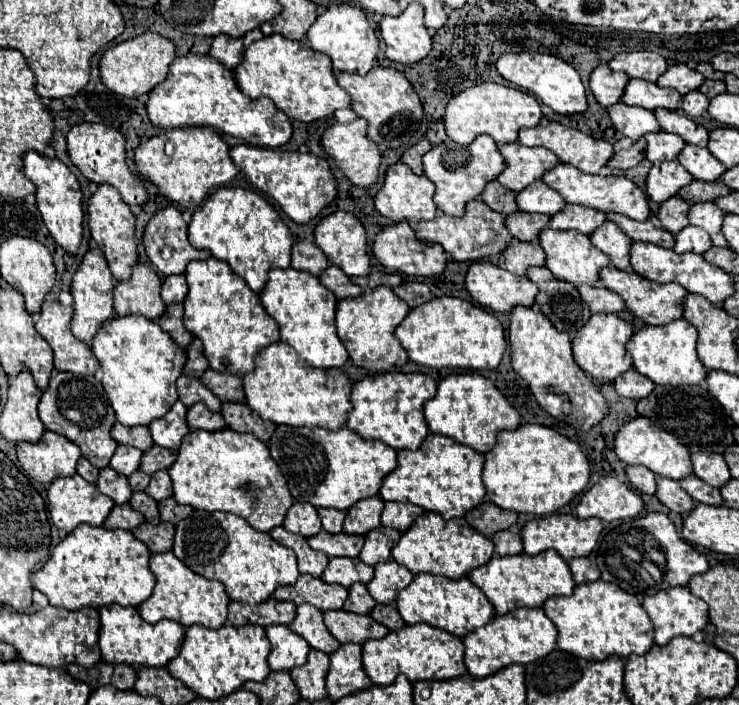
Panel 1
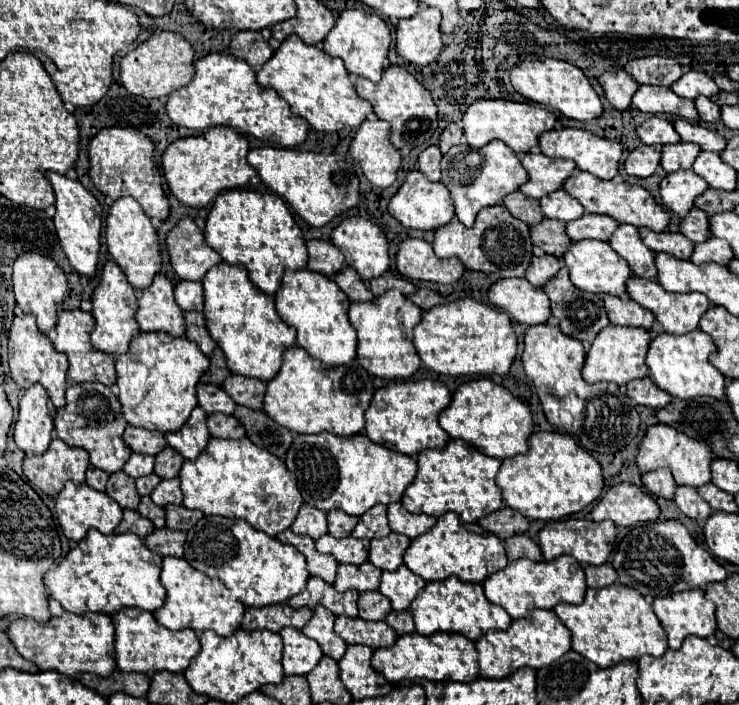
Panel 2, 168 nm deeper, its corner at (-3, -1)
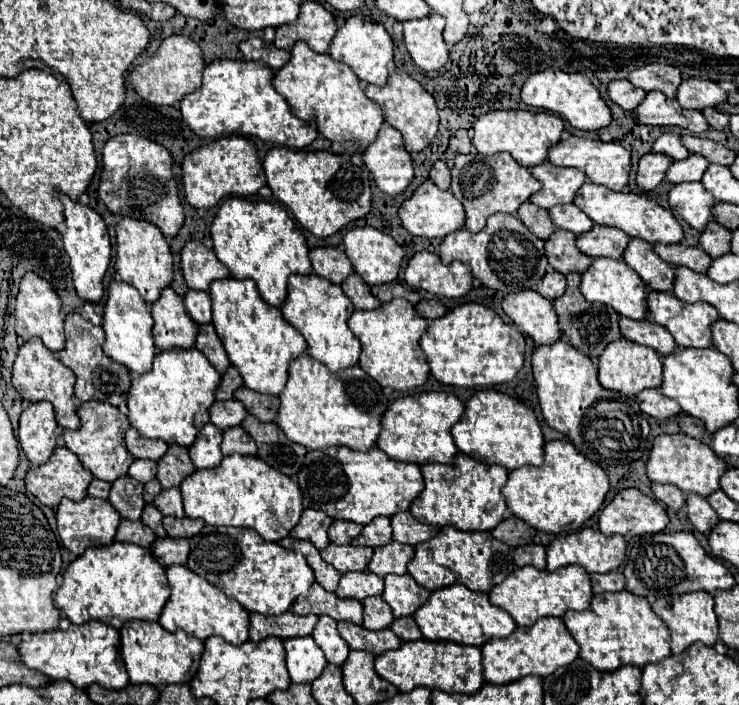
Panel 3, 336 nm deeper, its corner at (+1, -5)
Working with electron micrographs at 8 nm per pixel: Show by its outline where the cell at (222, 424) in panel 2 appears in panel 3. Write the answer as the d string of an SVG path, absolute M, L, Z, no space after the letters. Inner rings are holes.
M232 426L232 428L226 428L222 432L222 444L220 444L220 450L222 454L256 454L256 444L254 440L240 428L240 426Z

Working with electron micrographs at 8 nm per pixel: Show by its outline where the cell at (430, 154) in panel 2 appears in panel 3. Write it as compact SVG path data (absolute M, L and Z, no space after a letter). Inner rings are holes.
M442 160L434 162L434 166L430 168L430 174L428 174L428 180L432 180L438 188L450 188L450 170L448 170L446 162L442 162Z

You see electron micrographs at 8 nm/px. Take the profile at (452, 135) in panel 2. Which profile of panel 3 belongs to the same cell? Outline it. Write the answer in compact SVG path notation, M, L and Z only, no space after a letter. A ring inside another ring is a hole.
M456 130L448 142L448 150L450 152L462 152L462 154L472 152L472 142L468 136L468 130Z

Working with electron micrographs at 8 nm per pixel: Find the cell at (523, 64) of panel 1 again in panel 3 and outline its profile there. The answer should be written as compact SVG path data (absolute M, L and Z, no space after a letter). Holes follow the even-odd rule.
M546 68L544 72L530 74L522 86L522 102L534 108L548 110L552 114L558 114L560 118L568 120L578 130L600 130L610 124L610 108L602 100L600 92L592 86L592 82L578 74L578 72L564 72L560 68Z

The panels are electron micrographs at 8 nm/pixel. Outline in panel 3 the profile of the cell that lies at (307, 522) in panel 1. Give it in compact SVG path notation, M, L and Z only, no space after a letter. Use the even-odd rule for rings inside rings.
M306 508L302 512L300 522L290 530L292 538L302 538L302 540L310 540L318 550L322 550L330 540L328 540L328 526L330 526L332 518L326 516L320 510L314 508Z

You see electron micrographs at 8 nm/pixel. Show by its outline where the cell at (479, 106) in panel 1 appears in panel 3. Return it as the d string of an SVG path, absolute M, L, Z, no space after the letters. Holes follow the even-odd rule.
M492 110L476 118L472 144L482 156L492 156L498 152L510 152L514 160L526 168L542 164L546 152L552 144L560 140L564 122L560 116L550 112L530 112L530 110Z

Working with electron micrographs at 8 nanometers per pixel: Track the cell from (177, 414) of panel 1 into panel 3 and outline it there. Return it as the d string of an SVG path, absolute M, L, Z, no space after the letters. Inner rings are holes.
M210 422L204 424L194 444L188 448L188 454L196 468L214 468L220 464L222 452L218 448L218 442L222 442L222 430Z

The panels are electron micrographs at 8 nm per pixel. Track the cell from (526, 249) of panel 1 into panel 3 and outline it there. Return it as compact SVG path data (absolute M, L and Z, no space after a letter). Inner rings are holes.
M546 272L538 284L538 292L548 300L562 296L564 290L566 290L566 278L560 272Z

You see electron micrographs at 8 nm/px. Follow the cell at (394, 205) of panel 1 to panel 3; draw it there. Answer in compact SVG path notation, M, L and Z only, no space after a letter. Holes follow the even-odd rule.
M428 180L424 184L420 184L414 190L414 194L402 202L402 206L398 210L398 216L402 220L402 226L410 234L420 236L420 238L444 238L446 234L464 226L462 202L456 200L450 190L440 190L436 184L432 184Z

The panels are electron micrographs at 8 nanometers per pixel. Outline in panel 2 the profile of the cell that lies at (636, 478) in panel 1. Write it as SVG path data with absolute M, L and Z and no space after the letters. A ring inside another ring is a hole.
M660 468L660 470L654 470L654 472L646 472L646 474L642 476L642 482L644 482L646 490L648 490L652 496L666 498L666 500L672 500L672 498L674 498L676 482L674 482L672 472L670 472L668 468Z

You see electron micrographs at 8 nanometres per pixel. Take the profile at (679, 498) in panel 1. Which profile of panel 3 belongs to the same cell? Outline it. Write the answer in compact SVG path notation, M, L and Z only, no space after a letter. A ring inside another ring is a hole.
M686 494L686 506L688 506L688 518L694 524L694 528L698 532L710 532L714 522L718 522L718 514L714 512L714 508L706 502L704 496L698 494Z

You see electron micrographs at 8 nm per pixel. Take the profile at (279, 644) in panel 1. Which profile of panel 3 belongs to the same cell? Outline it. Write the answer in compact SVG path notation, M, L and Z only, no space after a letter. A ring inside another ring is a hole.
M310 636L286 638L282 642L286 648L286 666L292 682L312 682L322 674L326 658Z

